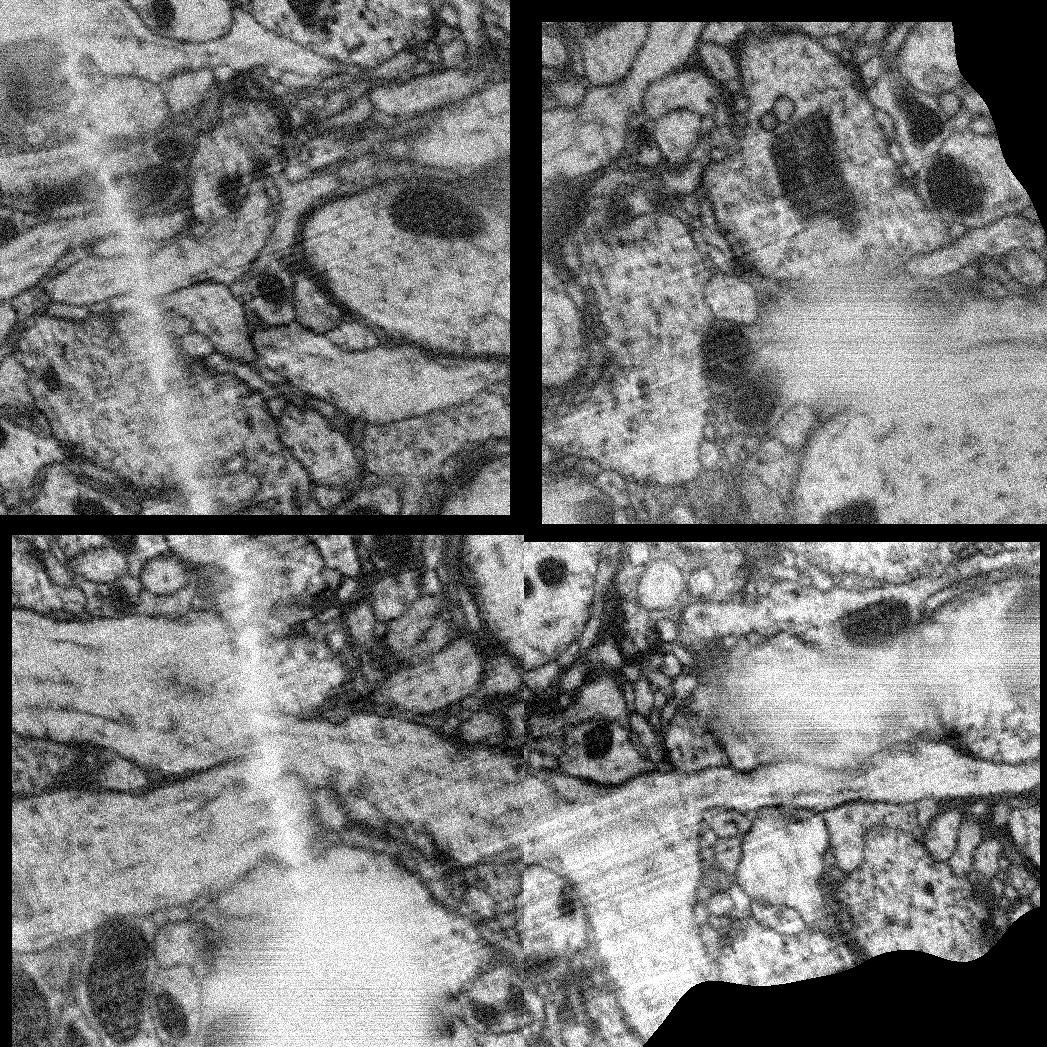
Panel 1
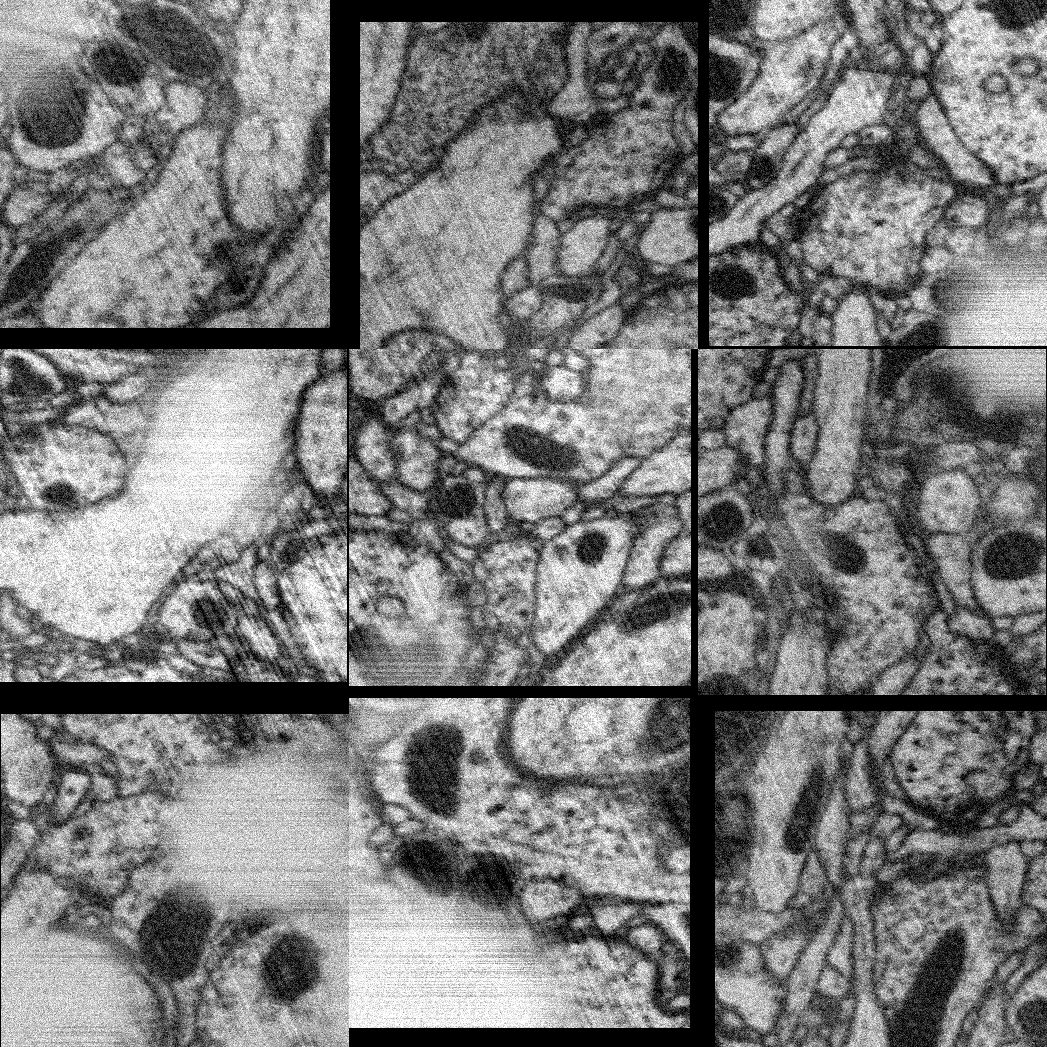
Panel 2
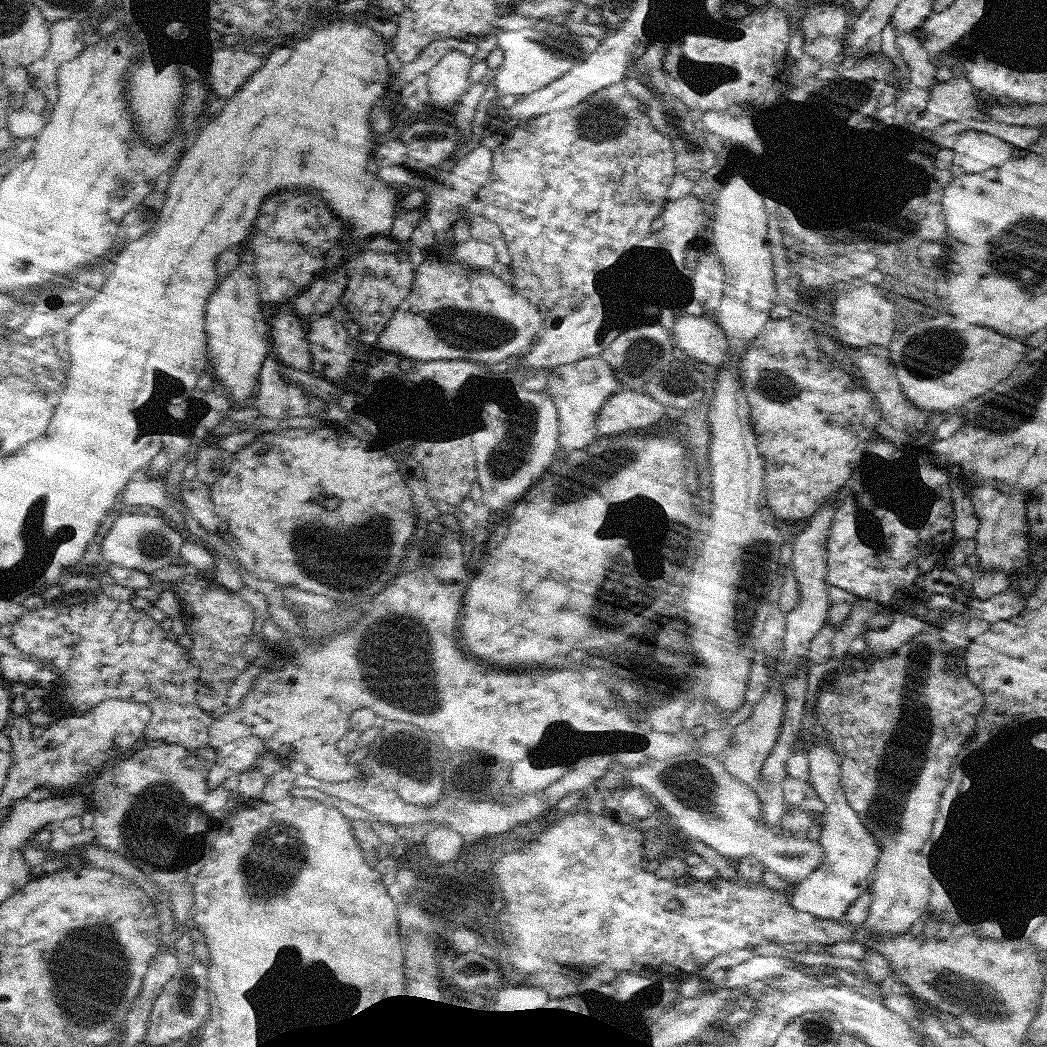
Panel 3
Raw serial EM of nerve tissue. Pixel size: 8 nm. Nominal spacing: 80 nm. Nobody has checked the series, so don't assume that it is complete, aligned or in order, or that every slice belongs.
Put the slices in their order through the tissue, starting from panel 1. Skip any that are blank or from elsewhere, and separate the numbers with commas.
1, 2, 3

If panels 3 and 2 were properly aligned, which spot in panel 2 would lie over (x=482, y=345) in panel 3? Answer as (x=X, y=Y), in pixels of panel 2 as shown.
(x=563, y=471)

